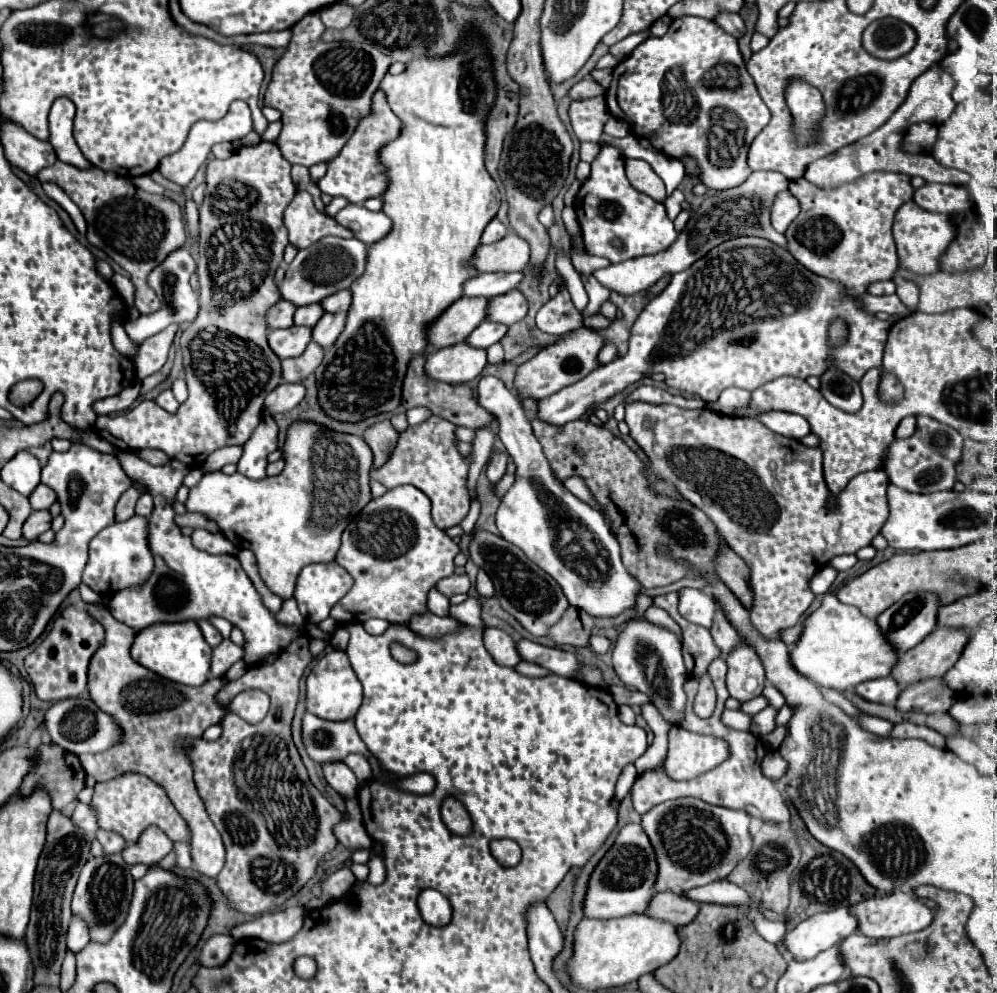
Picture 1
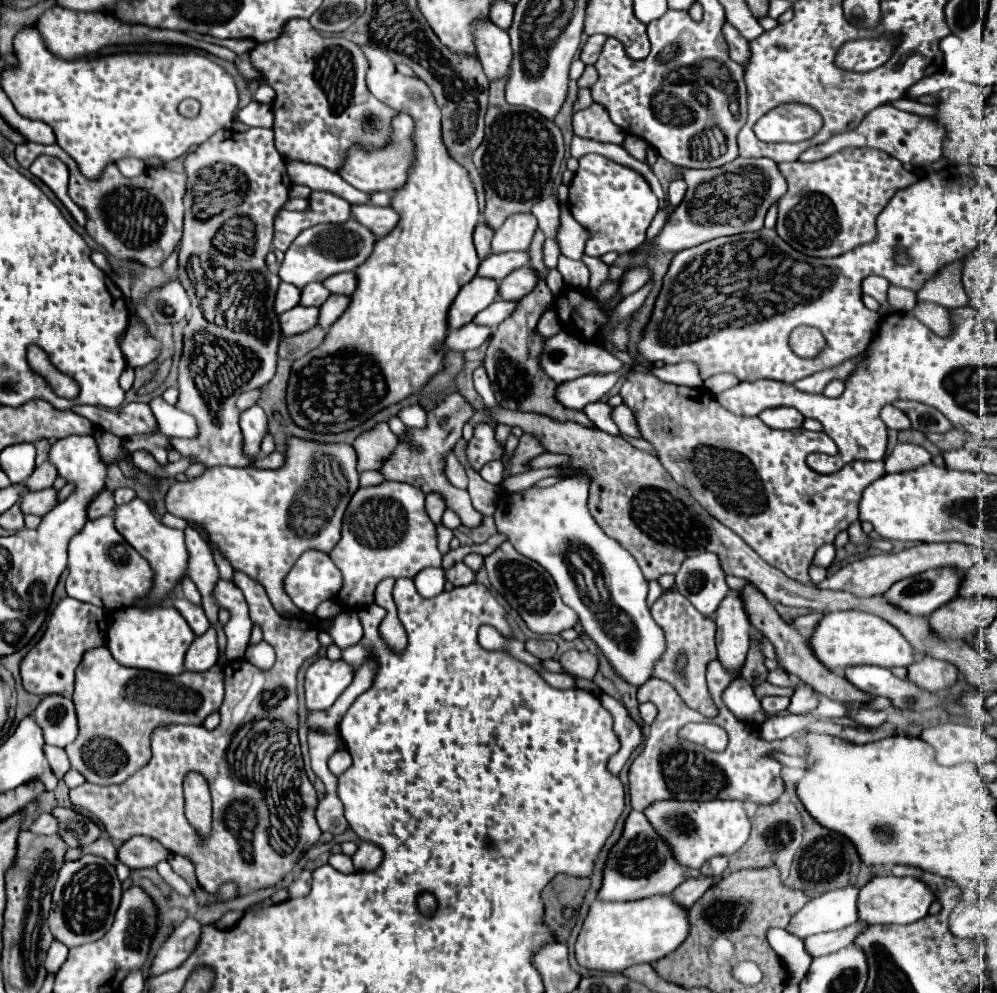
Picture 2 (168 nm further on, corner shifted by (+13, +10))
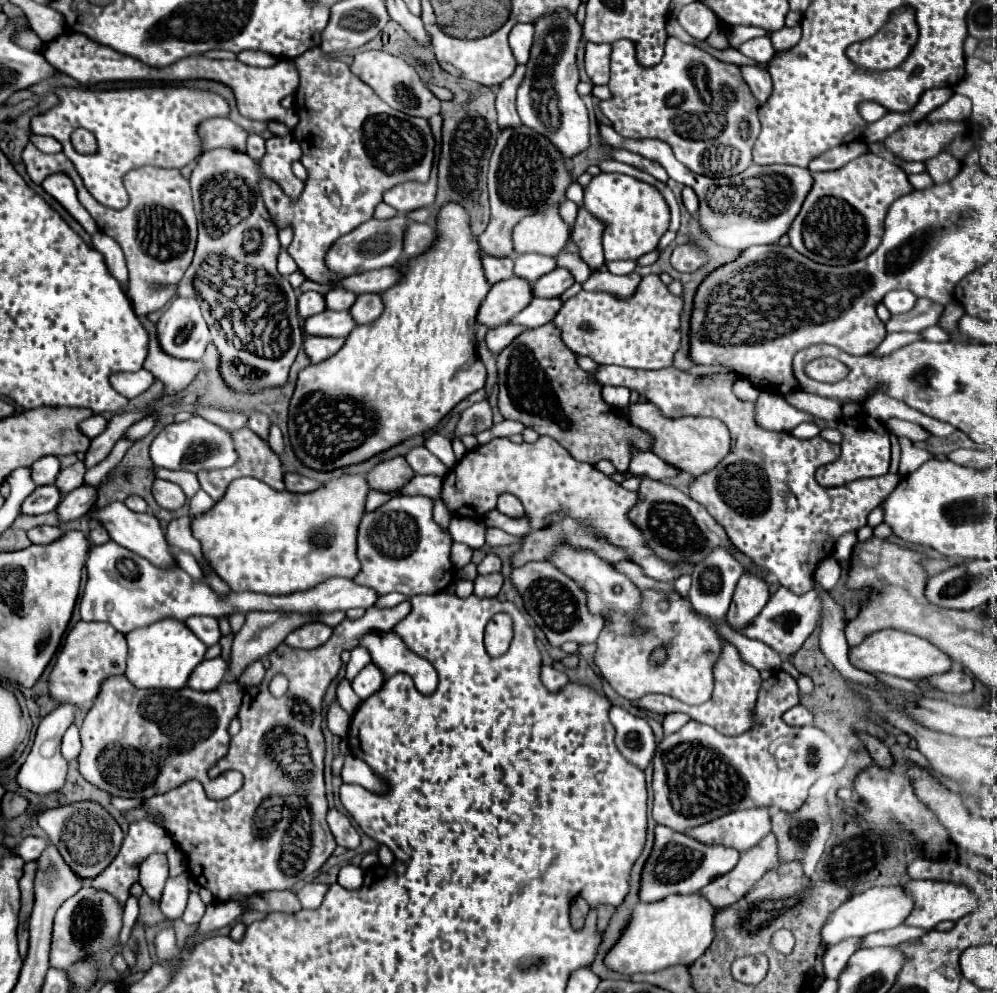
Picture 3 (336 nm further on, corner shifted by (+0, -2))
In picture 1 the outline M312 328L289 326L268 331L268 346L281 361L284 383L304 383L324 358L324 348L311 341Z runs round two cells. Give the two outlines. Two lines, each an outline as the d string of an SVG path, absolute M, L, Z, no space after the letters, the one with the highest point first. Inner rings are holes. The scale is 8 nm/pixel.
M289 326L289 328L268 331L268 346L277 355L279 361L301 356L311 343L312 328L307 326Z
M309 343L301 356L281 361L281 378L284 383L304 383L307 377L314 375L324 358L324 348Z

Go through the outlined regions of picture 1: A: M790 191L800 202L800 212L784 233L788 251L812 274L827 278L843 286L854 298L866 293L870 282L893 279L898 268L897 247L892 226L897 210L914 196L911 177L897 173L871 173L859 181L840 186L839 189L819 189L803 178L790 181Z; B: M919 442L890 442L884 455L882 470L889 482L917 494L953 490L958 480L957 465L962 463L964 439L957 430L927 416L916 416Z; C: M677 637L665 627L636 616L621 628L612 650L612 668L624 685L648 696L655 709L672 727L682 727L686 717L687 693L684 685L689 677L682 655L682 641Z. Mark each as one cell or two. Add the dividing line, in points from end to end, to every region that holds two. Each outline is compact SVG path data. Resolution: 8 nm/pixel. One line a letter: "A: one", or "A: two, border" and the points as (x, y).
A: one
B: one
C: one

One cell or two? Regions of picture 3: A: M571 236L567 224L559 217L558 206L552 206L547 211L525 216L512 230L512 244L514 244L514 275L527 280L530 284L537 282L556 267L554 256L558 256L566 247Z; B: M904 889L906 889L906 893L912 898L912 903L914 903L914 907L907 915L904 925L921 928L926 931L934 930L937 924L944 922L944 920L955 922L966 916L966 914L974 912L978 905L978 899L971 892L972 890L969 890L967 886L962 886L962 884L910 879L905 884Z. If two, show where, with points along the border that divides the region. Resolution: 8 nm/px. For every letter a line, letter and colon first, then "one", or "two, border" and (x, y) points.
A: two, border (515, 256), (521, 252), (531, 252), (553, 257)
B: one

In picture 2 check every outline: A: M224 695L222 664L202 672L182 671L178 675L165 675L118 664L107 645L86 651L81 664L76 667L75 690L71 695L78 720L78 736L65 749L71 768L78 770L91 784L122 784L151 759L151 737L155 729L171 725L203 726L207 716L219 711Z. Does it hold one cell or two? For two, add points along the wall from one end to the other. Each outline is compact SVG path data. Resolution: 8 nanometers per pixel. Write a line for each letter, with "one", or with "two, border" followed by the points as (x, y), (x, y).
A: one

